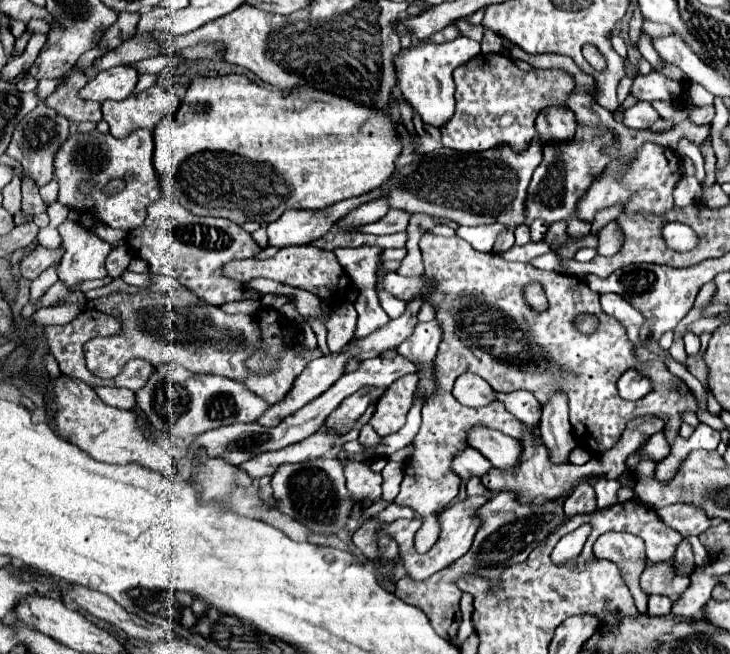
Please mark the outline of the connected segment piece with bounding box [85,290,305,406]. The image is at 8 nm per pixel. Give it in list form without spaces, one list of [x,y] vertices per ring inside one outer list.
[[[143,292],[143,294],[111,294],[89,302],[89,306],[99,308],[111,316],[123,320],[123,332],[111,338],[95,338],[85,344],[87,368],[99,378],[115,378],[121,368],[133,360],[143,358],[151,362],[155,368],[167,362],[179,364],[195,374],[213,374],[225,376],[229,380],[241,382],[249,388],[249,392],[259,394],[259,398],[267,400],[267,404],[279,404],[287,392],[291,390],[295,376],[299,376],[305,368],[305,358],[295,356],[291,350],[283,352],[279,372],[271,376],[255,376],[243,368],[243,356],[251,352],[251,344],[255,344],[255,328],[251,328],[251,316],[235,314],[229,316],[211,304],[203,302],[193,292]]]

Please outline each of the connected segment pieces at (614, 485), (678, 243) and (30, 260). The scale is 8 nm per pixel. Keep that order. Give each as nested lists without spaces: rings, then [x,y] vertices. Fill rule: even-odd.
[[[597,478],[594,484],[596,493],[597,506],[599,509],[613,506],[617,501],[617,492],[621,488],[617,480],[605,480],[605,478]]]
[[[665,222],[661,226],[661,236],[669,248],[675,252],[689,252],[699,244],[699,236],[695,230],[681,222]]]
[[[38,245],[37,250],[21,262],[21,276],[27,280],[35,280],[47,266],[51,266],[55,260],[62,258],[64,252],[63,246],[51,250]]]

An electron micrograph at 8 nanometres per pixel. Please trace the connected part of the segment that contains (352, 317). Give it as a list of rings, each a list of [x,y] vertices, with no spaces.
[[[343,302],[335,306],[329,318],[329,334],[327,334],[327,344],[331,352],[341,352],[341,348],[349,342],[351,332],[355,330],[357,322],[357,312],[353,308],[353,302]]]

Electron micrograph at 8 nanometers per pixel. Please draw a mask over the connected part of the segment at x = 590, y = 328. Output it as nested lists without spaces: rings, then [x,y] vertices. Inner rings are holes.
[[[582,314],[576,317],[574,327],[583,334],[592,334],[599,327],[599,321],[593,314]]]

